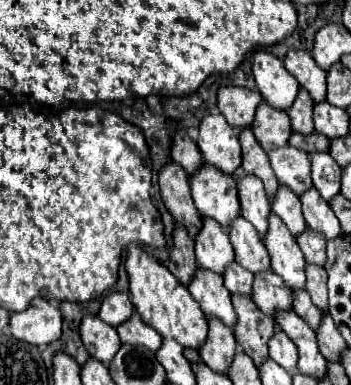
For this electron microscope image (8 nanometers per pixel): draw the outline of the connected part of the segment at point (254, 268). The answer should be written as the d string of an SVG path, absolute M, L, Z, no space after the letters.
M235 217L235 221L231 221L229 225L229 239L235 249L235 261L241 267L245 267L251 273L261 273L271 269L269 253L259 233L255 233L249 221L243 221L243 217Z

